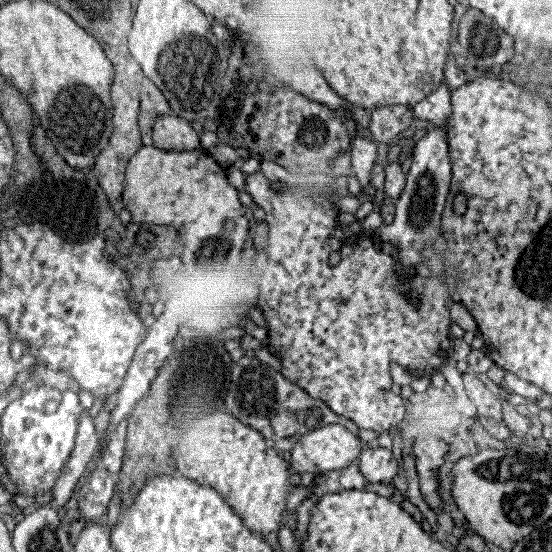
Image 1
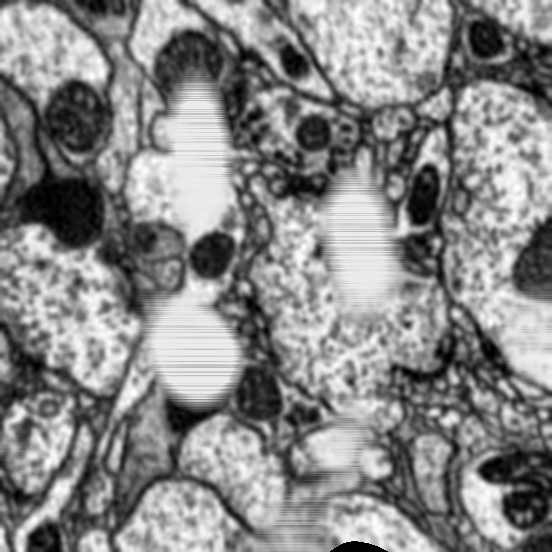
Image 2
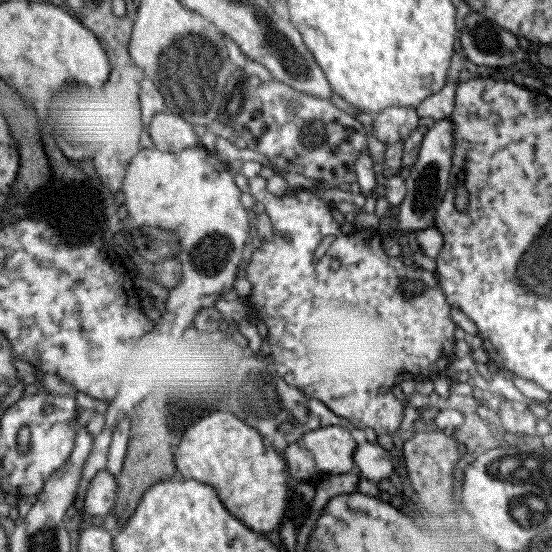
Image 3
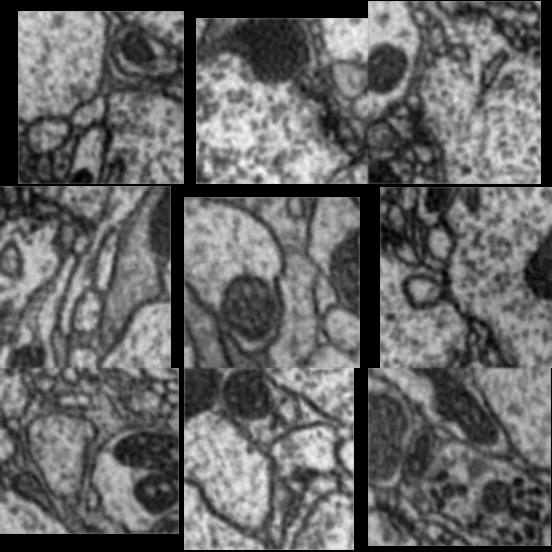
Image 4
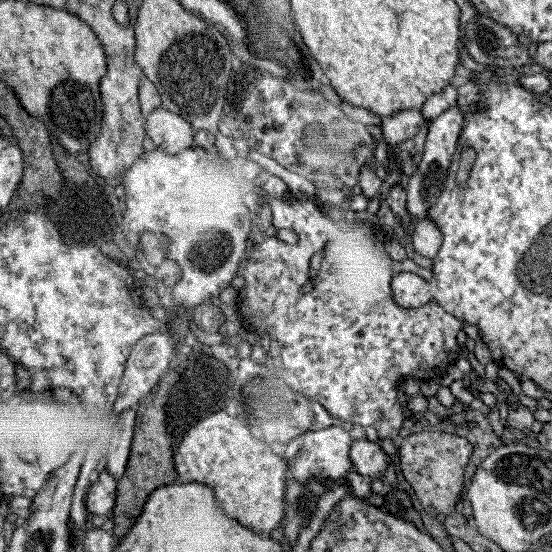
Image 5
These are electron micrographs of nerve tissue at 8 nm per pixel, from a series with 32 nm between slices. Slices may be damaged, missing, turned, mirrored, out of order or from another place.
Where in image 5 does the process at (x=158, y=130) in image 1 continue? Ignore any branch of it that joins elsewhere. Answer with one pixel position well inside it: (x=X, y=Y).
(x=172, y=135)

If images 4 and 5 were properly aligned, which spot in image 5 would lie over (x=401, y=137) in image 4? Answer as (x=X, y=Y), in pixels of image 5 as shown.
(x=229, y=321)

